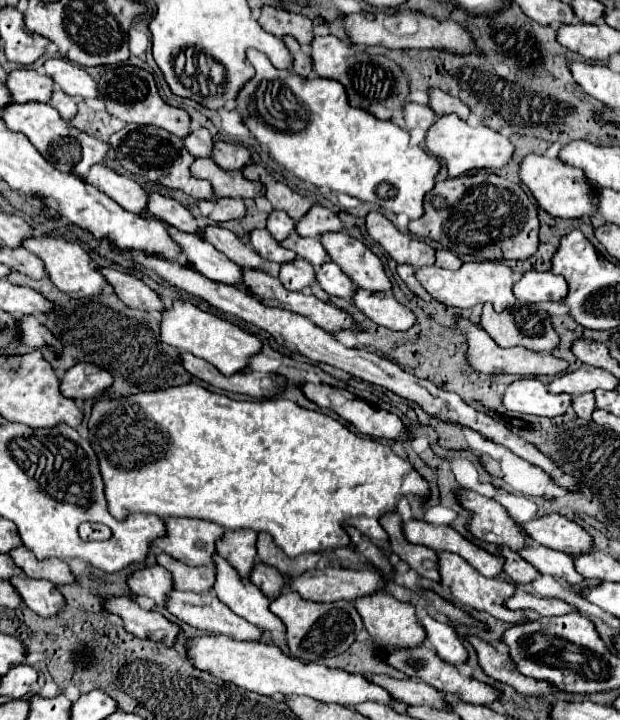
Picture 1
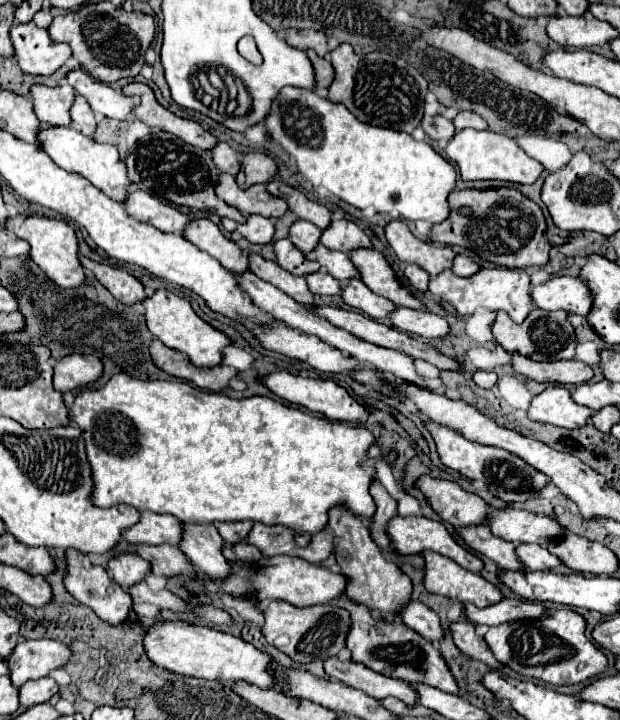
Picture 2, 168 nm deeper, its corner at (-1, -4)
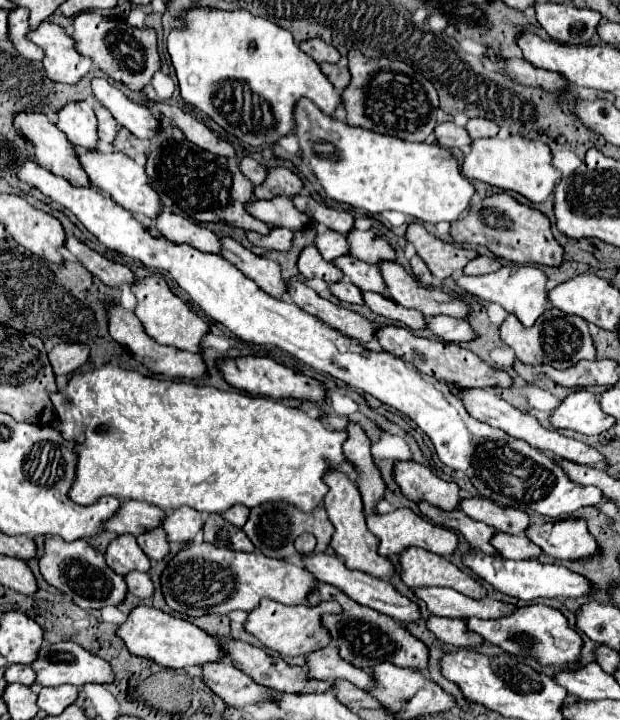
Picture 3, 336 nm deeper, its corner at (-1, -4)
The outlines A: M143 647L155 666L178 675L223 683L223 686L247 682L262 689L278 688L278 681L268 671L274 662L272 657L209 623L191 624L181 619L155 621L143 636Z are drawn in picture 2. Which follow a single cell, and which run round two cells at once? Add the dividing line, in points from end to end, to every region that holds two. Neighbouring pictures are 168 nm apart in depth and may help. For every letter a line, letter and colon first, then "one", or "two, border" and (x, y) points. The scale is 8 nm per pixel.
A: one

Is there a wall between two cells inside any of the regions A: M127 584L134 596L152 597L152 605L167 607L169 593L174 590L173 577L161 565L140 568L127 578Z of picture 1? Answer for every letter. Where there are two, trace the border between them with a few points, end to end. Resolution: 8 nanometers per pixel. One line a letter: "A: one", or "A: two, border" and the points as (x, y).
A: one

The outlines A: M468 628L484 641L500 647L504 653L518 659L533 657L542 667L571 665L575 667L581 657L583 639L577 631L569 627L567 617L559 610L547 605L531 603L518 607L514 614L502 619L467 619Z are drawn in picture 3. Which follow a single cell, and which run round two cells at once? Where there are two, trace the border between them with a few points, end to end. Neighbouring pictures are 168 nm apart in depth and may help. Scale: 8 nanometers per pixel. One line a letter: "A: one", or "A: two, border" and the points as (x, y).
A: one

